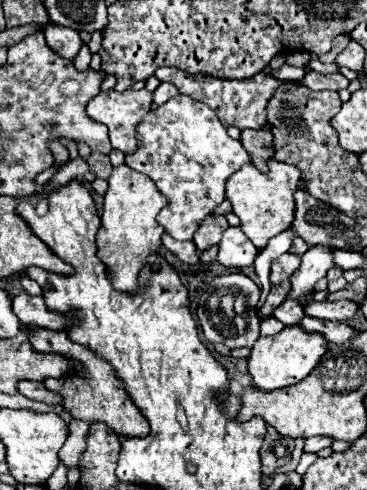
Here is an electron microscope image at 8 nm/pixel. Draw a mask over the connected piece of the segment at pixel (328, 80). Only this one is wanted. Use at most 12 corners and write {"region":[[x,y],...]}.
{"region":[[305,72],[303,84],[313,90],[341,90],[349,80],[341,72]]}

